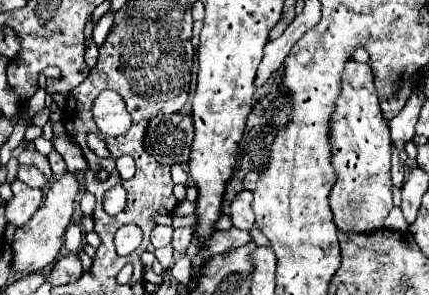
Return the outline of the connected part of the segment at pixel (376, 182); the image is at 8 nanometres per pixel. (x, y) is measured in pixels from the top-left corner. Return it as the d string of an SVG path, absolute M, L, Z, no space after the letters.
M347 61L341 77L341 93L335 101L335 111L329 119L329 145L331 145L331 163L337 173L337 183L331 189L329 205L335 215L335 223L341 231L347 233L363 233L363 231L375 231L383 227L383 219L393 209L391 201L391 137L387 121L383 119L379 97L373 85L373 73L367 63L359 61Z

